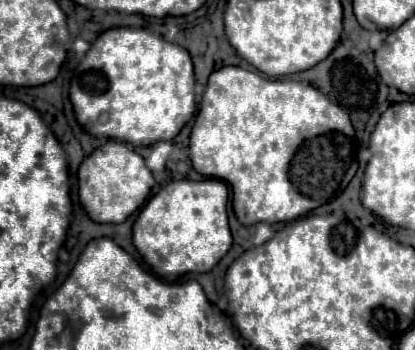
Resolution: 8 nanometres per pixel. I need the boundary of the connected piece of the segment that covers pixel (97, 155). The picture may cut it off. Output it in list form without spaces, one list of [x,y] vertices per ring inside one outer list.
[[[108,141],[94,149],[78,169],[80,203],[86,215],[96,223],[124,223],[134,211],[138,211],[150,197],[154,177],[144,159],[126,143]]]

